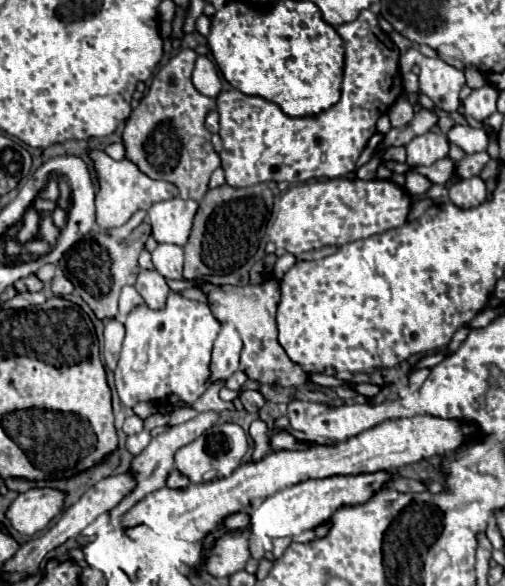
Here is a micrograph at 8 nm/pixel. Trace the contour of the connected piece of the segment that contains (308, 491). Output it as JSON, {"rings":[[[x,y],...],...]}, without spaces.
{"rings":[[[376,471],[376,473],[360,473],[360,475],[334,475],[324,479],[308,479],[294,487],[286,487],[264,499],[262,505],[254,505],[250,513],[250,535],[258,541],[266,537],[272,539],[272,553],[275,558],[283,555],[292,543],[292,537],[312,529],[332,517],[332,513],[344,505],[362,505],[374,493],[378,493],[388,481],[392,481],[392,473]]]}

